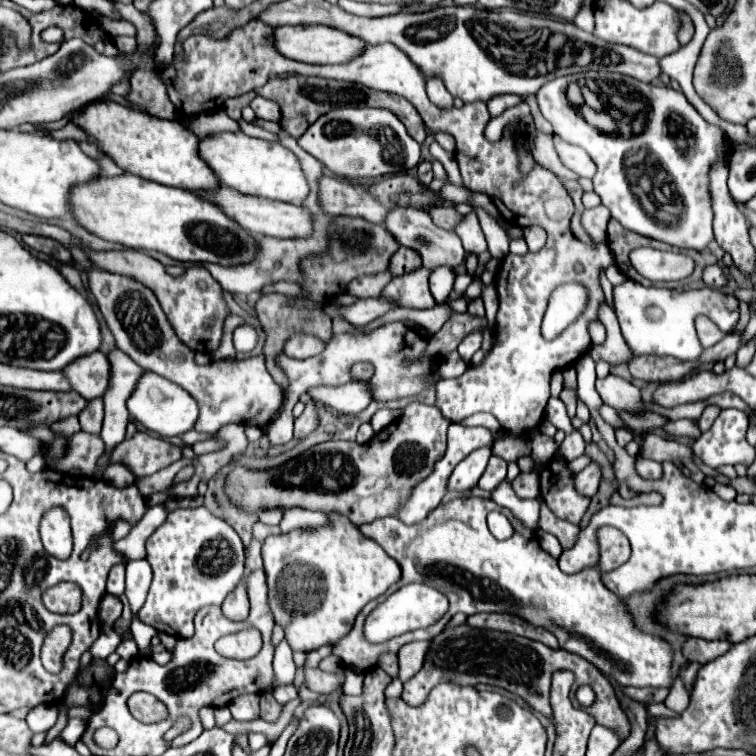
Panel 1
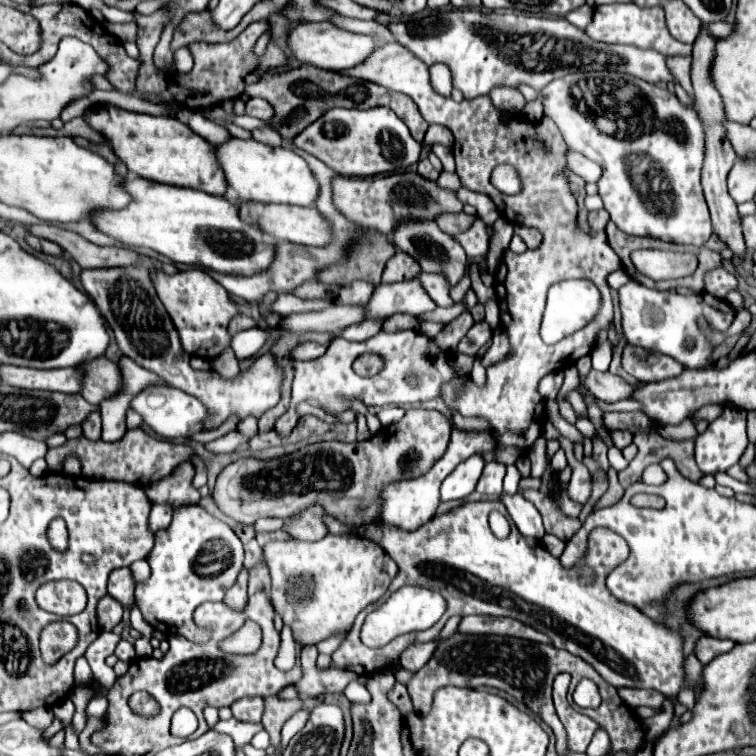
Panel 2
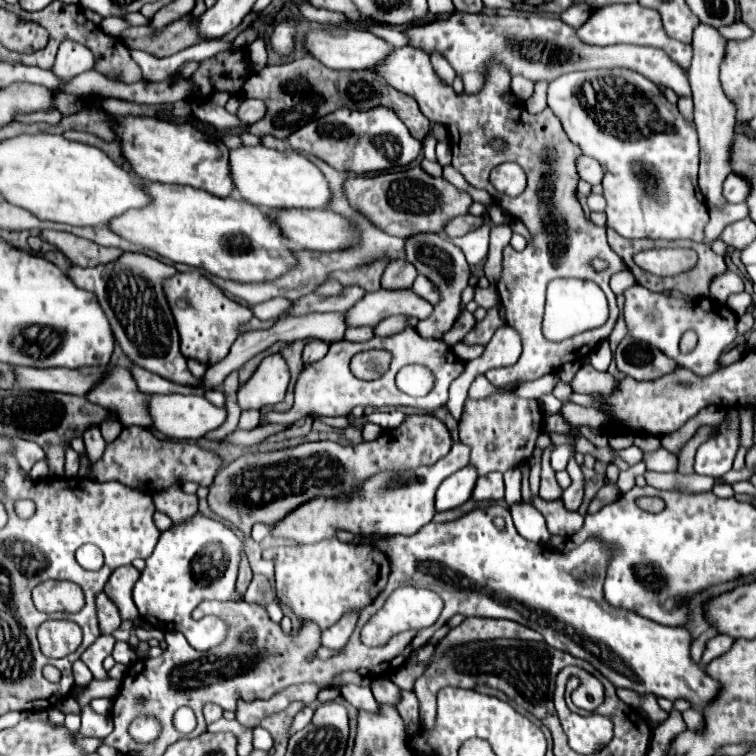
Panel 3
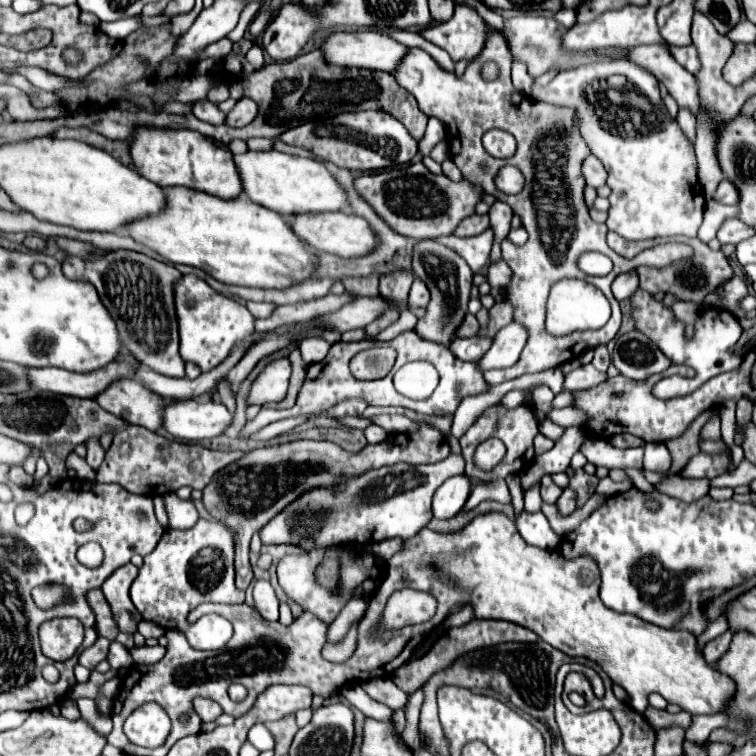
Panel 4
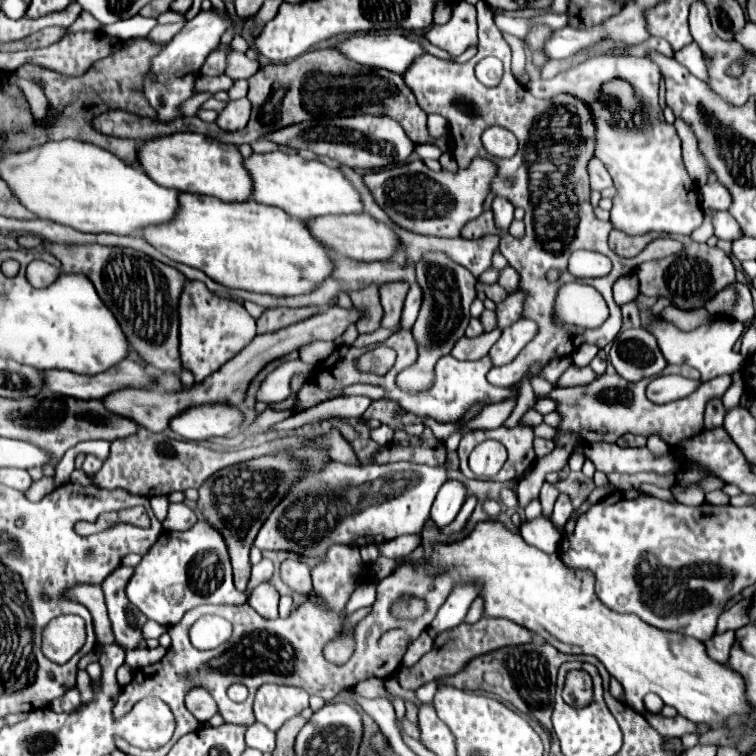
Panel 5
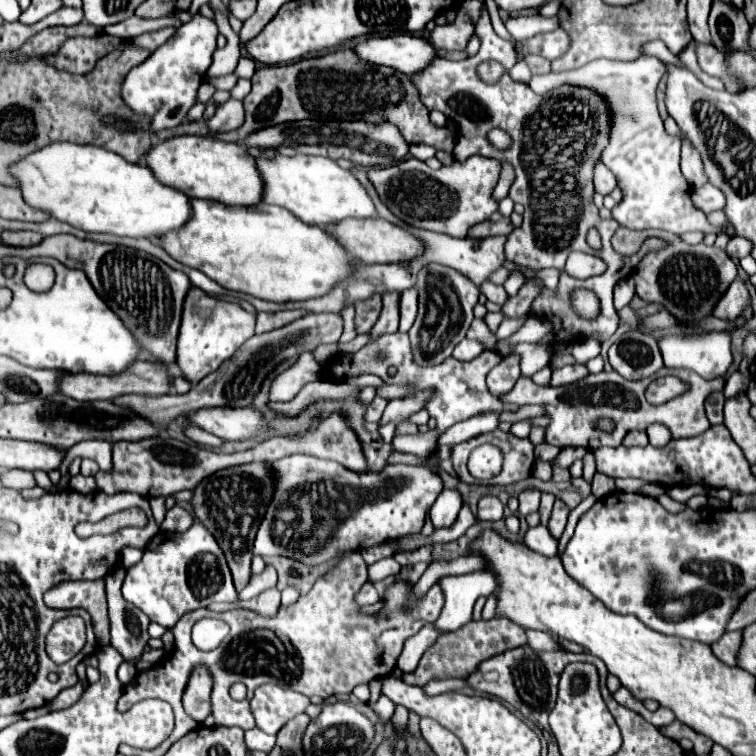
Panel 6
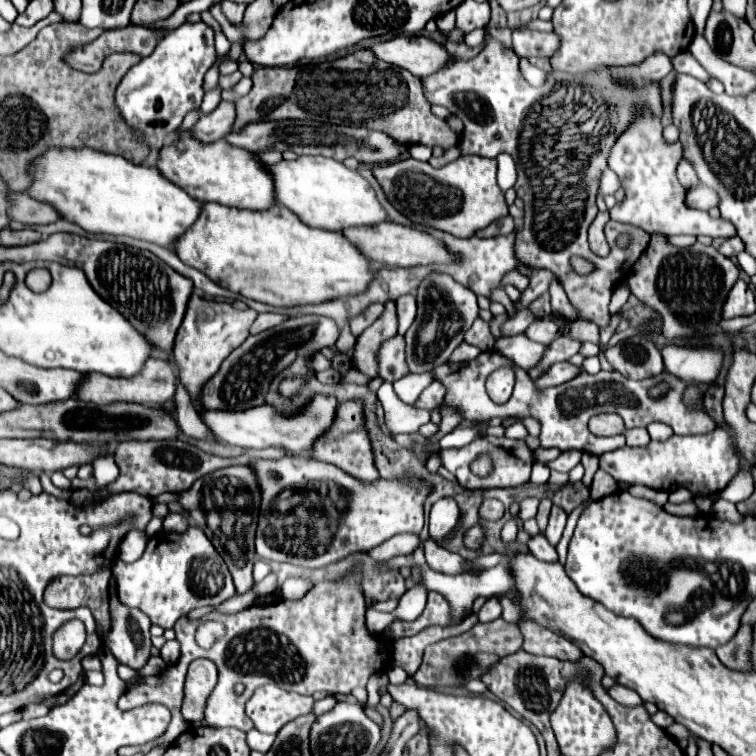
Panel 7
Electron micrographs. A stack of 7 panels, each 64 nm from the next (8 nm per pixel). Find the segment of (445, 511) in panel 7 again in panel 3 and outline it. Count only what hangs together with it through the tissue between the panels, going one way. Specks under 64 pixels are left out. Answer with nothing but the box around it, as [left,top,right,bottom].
[436,464,478,510]

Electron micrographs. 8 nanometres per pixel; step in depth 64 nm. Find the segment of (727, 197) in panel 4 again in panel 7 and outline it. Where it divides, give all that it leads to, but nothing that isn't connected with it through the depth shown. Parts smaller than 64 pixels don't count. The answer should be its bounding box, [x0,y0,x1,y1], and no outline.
[686,186,720,212]

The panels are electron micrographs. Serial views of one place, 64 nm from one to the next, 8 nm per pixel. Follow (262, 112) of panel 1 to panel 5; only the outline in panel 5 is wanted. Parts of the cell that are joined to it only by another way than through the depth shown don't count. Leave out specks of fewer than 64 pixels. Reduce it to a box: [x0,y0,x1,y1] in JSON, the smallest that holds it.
[216,98,252,130]

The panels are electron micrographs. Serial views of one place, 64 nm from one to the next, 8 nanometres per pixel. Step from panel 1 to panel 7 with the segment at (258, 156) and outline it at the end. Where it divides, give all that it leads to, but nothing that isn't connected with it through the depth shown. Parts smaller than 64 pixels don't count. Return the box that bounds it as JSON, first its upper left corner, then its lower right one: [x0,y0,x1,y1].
[266,156,388,230]

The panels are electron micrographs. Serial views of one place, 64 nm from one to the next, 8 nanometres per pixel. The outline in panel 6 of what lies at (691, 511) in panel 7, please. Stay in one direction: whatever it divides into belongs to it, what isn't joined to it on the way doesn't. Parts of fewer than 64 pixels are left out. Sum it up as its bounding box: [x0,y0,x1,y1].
[658,493,687,513]

